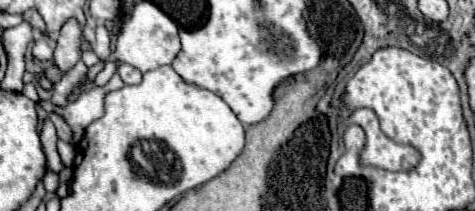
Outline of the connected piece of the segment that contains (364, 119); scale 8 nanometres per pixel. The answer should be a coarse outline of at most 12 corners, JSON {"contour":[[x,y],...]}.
{"contour":[[356,109],[344,125],[360,125],[366,141],[360,163],[406,171],[416,149],[390,141],[370,109]]}

